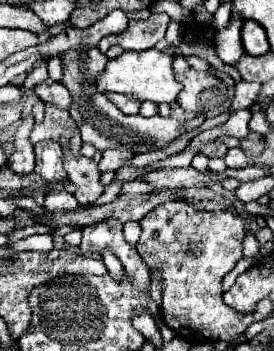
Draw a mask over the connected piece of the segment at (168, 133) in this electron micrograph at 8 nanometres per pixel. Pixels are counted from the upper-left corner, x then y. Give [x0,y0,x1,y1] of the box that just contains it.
[63,48,185,152]

